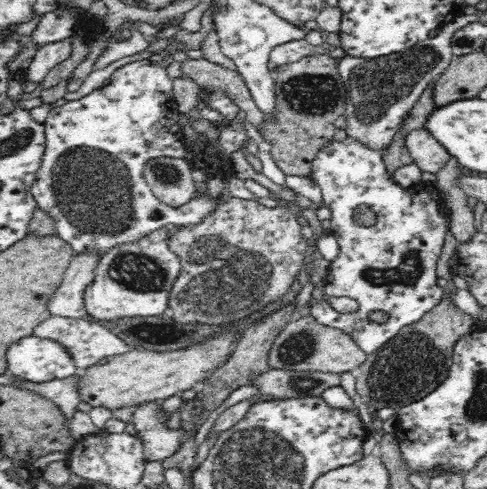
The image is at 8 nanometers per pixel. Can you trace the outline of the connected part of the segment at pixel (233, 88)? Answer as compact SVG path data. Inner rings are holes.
M190 58L180 63L184 74L190 76L200 87L224 90L236 105L244 111L245 120L260 129L264 125L264 114L255 104L251 91L238 71L228 71L204 58Z

